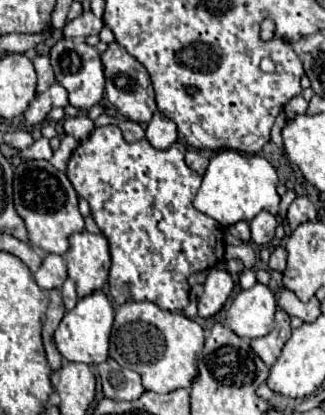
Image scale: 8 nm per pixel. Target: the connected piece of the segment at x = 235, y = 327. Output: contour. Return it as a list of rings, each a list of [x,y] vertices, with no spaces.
[[[255,284],[249,290],[241,290],[229,310],[227,326],[245,340],[261,338],[273,330],[275,314],[275,296],[265,284]]]

